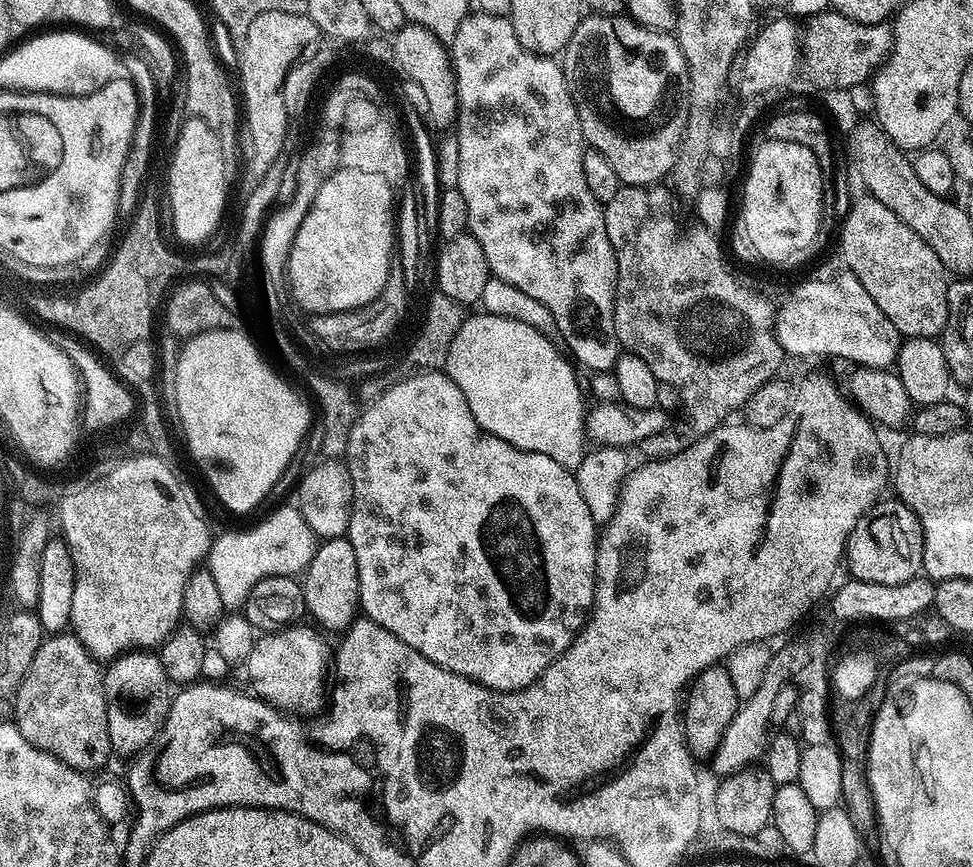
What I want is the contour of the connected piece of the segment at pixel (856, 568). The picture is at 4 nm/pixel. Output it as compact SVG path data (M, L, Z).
M881 499L854 526L846 545L848 576L853 580L894 586L914 579L922 568L924 540L920 521L899 499Z

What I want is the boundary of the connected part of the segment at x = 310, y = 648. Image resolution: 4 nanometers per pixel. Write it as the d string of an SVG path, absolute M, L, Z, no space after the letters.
M289 626L278 632L257 635L254 650L250 650L246 661L246 669L248 680L252 683L251 691L261 700L296 714L308 714L319 702L320 695L321 700L325 695L330 656L324 653L324 644L316 637L315 627L300 627Z

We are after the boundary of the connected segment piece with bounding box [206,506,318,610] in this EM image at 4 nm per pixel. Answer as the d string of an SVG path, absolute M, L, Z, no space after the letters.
M296 506L280 508L253 528L244 528L241 532L224 532L220 537L217 535L208 551L206 568L213 575L225 609L240 610L250 590L254 590L252 580L258 574L266 570L271 576L296 576L303 573L317 547L317 539L303 520L300 509Z

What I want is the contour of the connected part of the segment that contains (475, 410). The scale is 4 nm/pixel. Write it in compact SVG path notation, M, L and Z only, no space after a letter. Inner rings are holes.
M469 315L462 320L450 343L446 375L456 383L458 390L462 390L470 406L470 414L474 414L487 432L510 442L510 446L546 454L563 468L575 470L586 453L586 405L573 361L559 347L556 349L551 344L552 340L534 326L514 318L481 315Z

